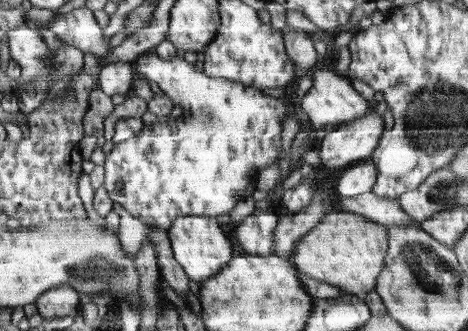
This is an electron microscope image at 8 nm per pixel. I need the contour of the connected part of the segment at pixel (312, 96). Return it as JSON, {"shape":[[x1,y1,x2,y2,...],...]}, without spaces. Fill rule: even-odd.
{"shape":[[322,68,314,70,312,82,313,86,300,101,300,106,316,129,323,129,326,126,340,127,348,121,364,118,375,109,373,102,368,102,366,98,360,96,360,92,352,86,349,77,340,76,335,70,323,70]]}

